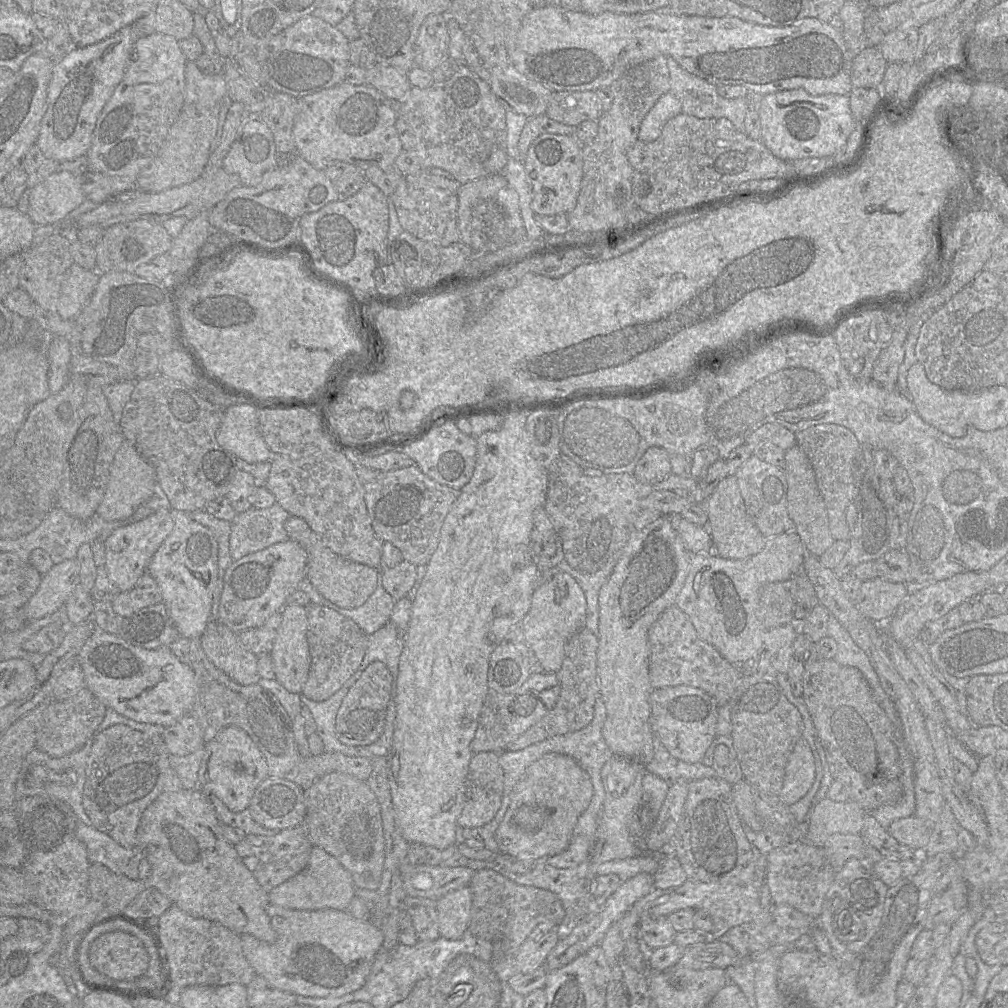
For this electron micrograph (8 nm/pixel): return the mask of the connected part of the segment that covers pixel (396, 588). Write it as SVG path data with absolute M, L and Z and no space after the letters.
M402 560L391 568L382 568L380 584L395 599L407 596L416 580L416 565Z

